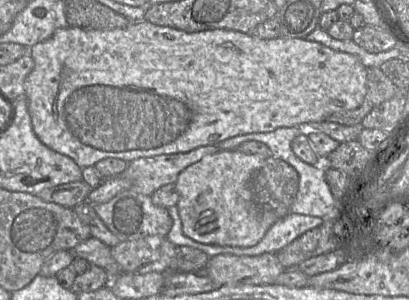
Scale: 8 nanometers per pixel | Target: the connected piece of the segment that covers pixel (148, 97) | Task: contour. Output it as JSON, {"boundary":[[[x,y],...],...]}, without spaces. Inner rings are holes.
{"boundary":[[[144,19],[126,28],[60,28],[49,39],[33,45],[29,54],[34,60],[34,68],[24,81],[24,95],[28,101],[33,131],[44,145],[73,159],[81,170],[105,158],[131,162],[142,157],[187,153],[201,146],[217,145],[238,135],[272,132],[280,127],[300,126],[304,123],[319,123],[336,112],[358,108],[367,93],[367,68],[358,57],[335,51],[318,42],[305,38],[261,39],[250,33],[227,29],[185,32],[172,27],[158,26]]]}

